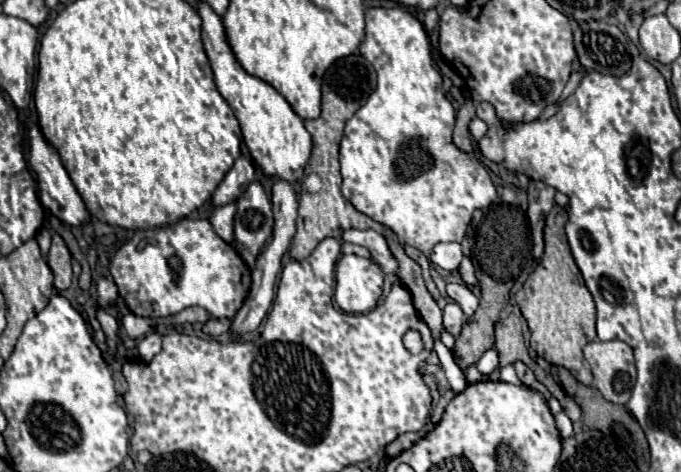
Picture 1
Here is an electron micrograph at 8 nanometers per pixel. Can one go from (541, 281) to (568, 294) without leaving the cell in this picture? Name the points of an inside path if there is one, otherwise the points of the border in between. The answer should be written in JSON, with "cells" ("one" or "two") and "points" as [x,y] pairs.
{"cells":"one","points":[[554,284]]}

